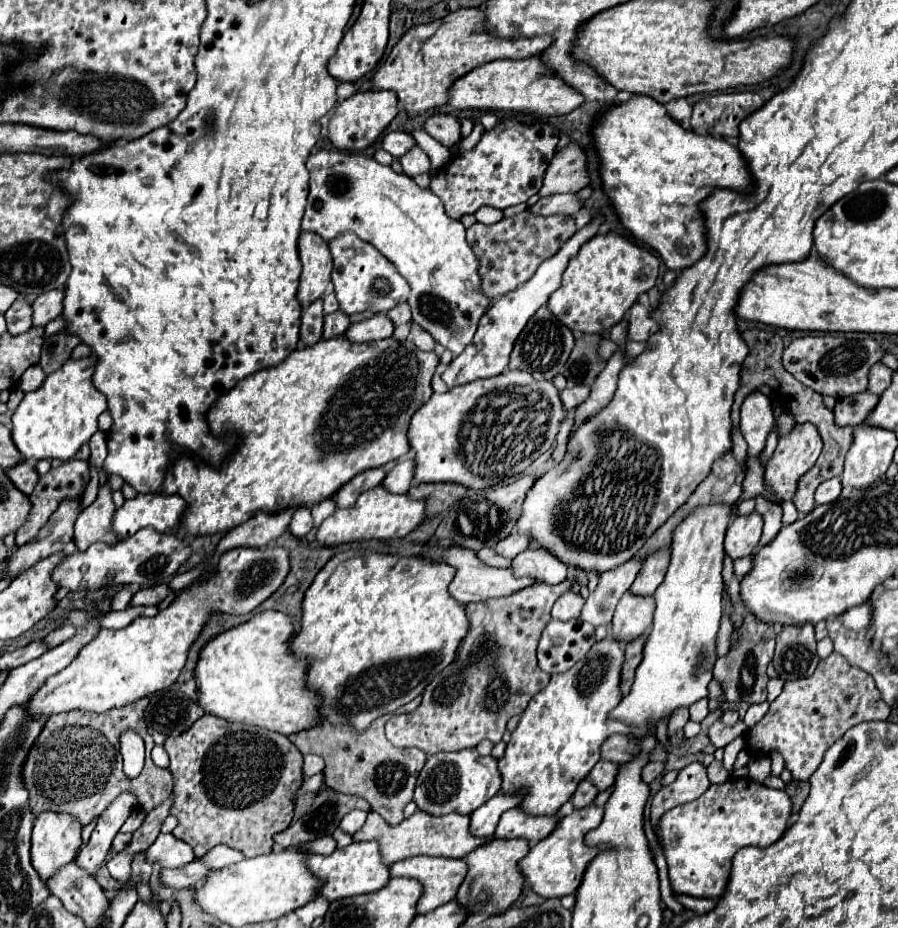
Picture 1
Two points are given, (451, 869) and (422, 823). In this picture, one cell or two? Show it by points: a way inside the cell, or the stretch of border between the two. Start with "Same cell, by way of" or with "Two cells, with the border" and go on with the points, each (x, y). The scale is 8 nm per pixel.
Two cells, with the border (390, 865), (411, 856), (425, 855), (456, 859), (465, 858)

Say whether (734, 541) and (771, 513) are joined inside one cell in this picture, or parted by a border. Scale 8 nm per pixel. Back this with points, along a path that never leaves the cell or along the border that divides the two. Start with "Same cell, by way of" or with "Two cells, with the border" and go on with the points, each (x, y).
Two cells, with the border (756, 511), (763, 517), (764, 522), (762, 536), (760, 539), (760, 543), (758, 543), (758, 545)

